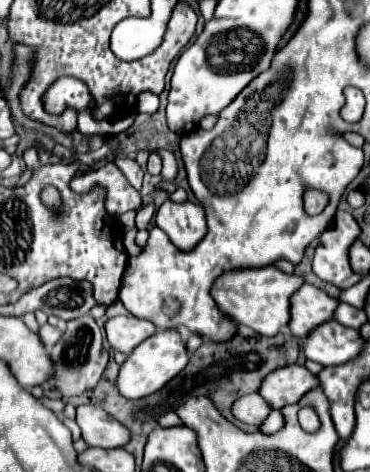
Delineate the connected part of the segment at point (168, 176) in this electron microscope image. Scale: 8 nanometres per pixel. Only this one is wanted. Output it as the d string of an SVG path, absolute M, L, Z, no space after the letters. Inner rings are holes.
M156 148L154 152L158 152L160 158L164 160L164 172L162 172L162 178L164 178L164 180L174 180L174 178L176 178L176 172L178 172L174 154L172 154L170 150L164 150L164 148Z

